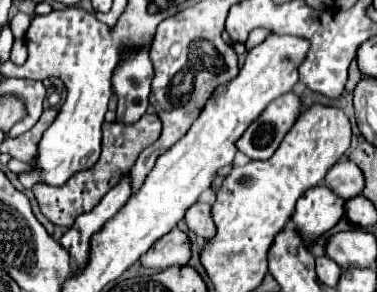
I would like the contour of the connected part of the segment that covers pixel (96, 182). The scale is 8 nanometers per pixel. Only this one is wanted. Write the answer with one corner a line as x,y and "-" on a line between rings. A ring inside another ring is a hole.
143,114
141,120
137,120
131,126
121,124
121,122
105,121
105,124
102,125
101,154
93,168
73,174
63,186
53,187
45,182
35,184
33,194
39,202
41,212
55,226
71,228
79,214
93,210
99,204
99,198
103,198
103,194
107,194
107,190
111,190
111,186
115,186
115,182
119,182
119,178
123,174
127,174
127,170
133,168
135,156
139,156
141,150
145,150
149,144
153,144
159,138
159,134
161,134
161,122
155,114

